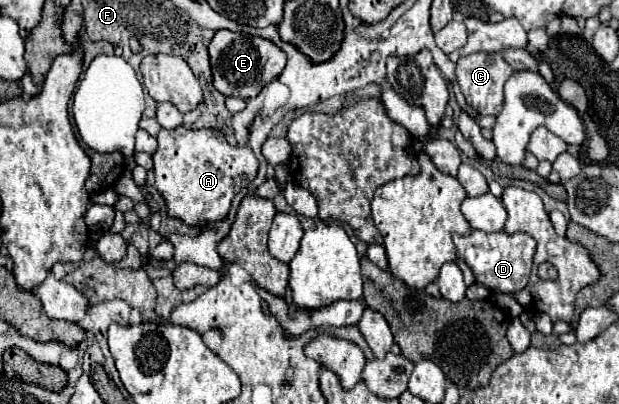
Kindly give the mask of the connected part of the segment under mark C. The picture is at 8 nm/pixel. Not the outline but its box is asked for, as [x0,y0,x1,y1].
[457,53,513,115]

